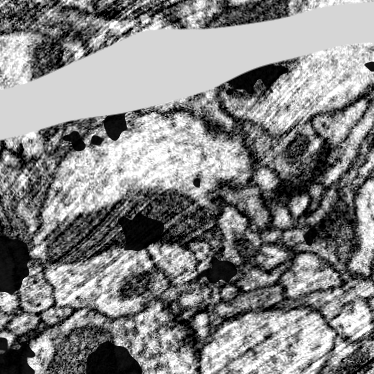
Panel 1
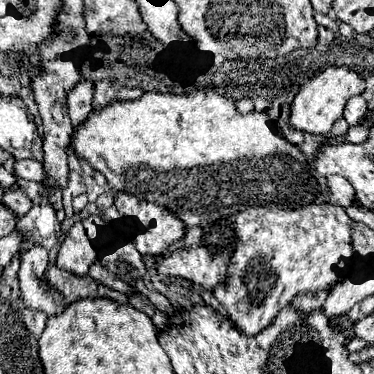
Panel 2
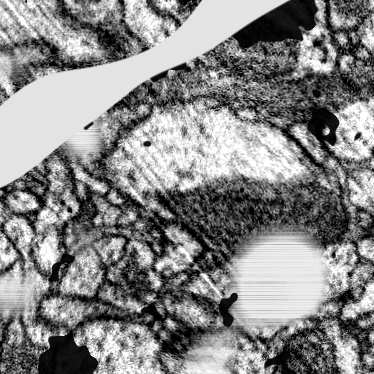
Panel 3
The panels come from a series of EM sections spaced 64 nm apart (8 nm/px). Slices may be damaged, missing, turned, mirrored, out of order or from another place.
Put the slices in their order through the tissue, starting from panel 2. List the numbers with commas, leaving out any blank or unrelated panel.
2, 3, 1

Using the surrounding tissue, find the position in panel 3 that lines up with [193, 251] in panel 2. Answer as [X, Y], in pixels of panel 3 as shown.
[217, 278]

